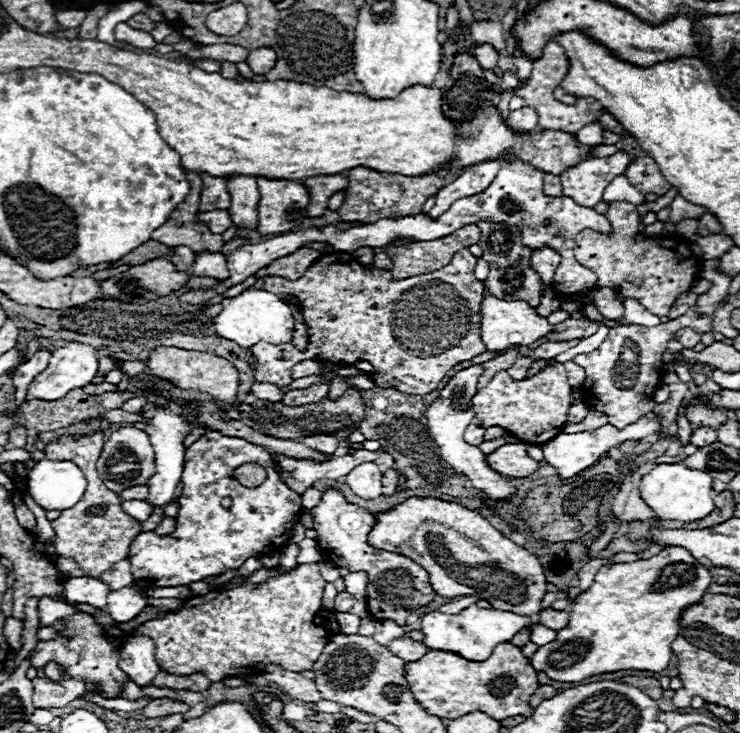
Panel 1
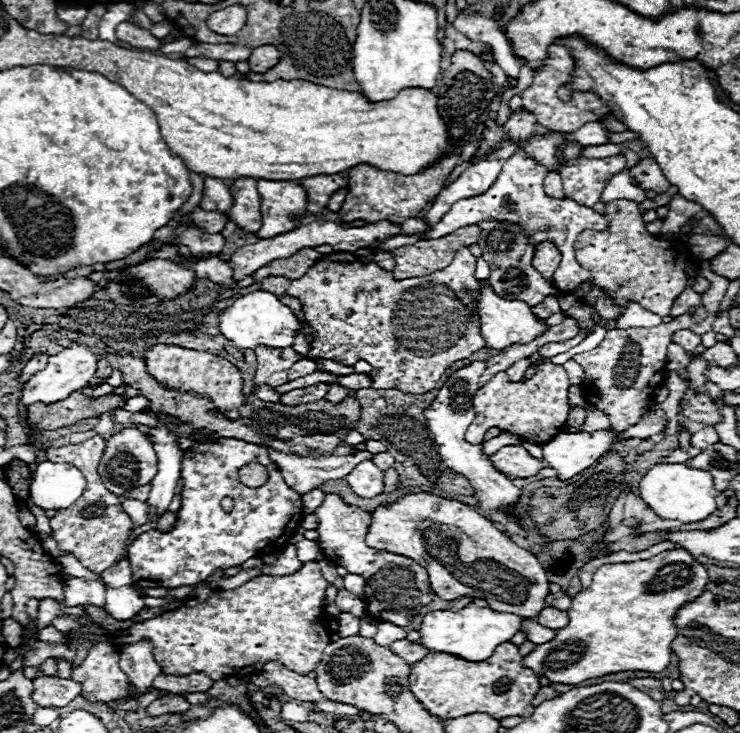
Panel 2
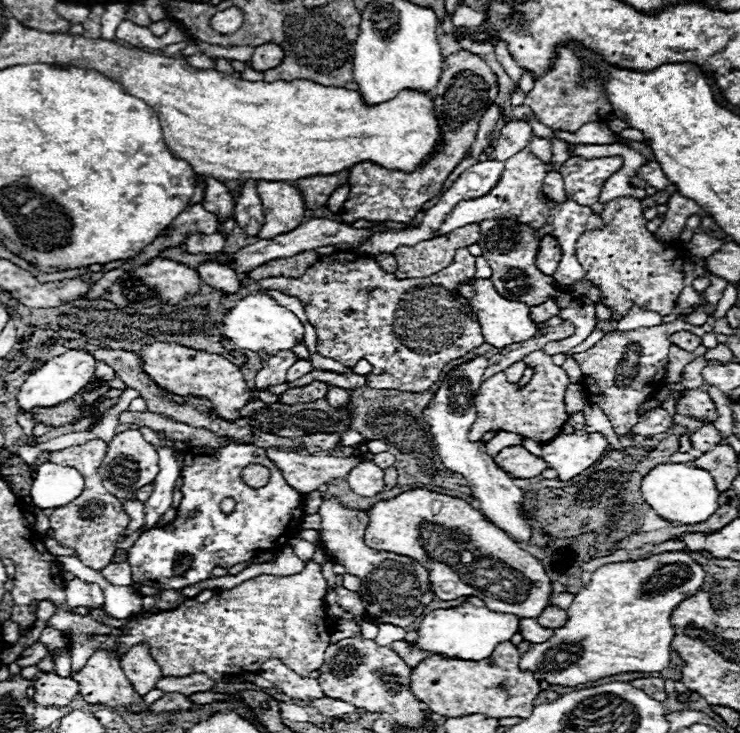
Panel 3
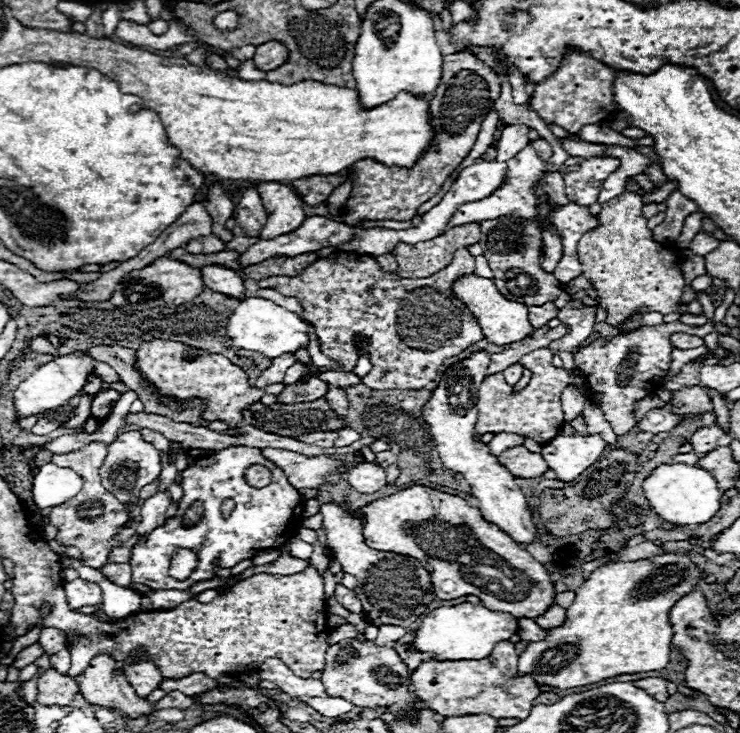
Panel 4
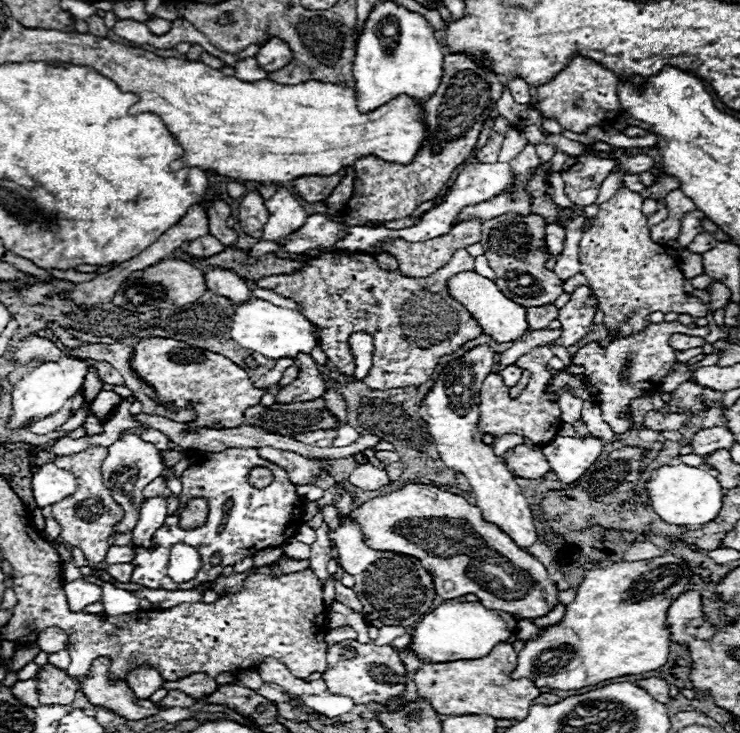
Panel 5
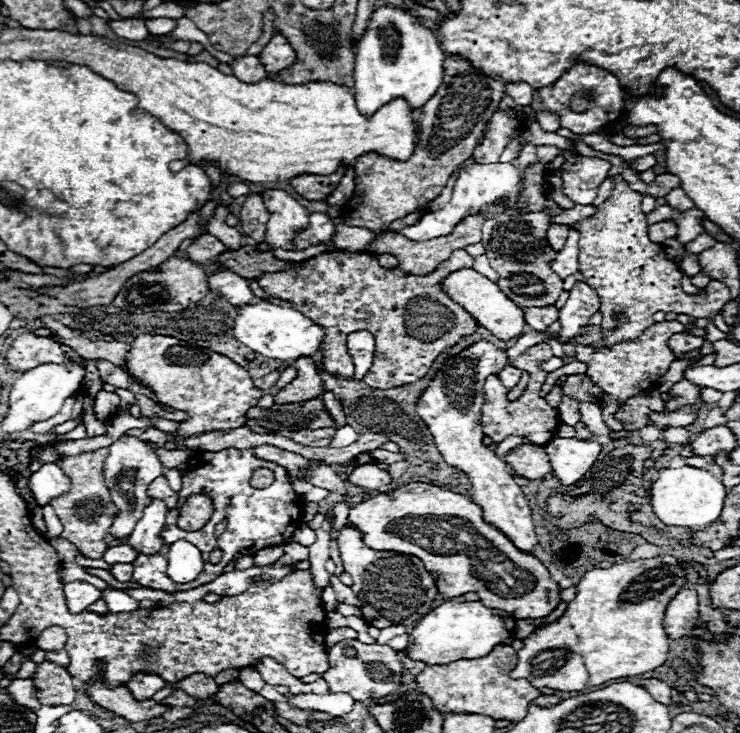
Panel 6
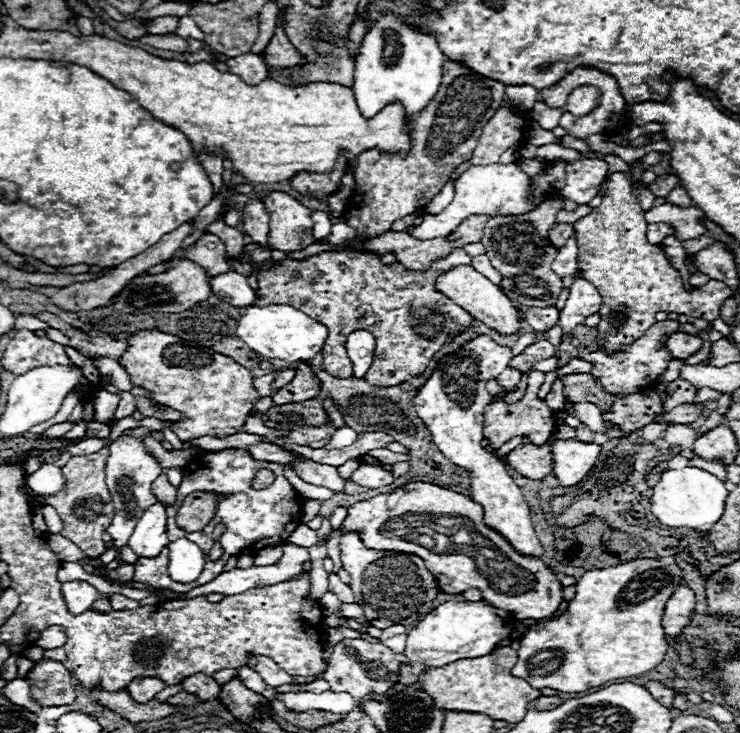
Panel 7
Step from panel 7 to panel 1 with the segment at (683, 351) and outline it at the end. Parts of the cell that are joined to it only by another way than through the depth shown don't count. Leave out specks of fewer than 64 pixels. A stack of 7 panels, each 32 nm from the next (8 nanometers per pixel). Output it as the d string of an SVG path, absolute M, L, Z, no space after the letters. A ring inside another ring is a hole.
M682 328L680 332L676 332L674 340L678 340L684 348L694 348L698 342L700 342L700 334L696 334L694 330L688 330L688 328Z

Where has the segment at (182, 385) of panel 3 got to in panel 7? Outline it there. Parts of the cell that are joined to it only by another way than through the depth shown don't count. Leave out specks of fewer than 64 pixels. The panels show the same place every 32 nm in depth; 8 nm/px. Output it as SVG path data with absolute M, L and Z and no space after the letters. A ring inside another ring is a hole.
M158 330L134 332L120 364L134 386L148 390L158 404L182 414L180 420L172 422L172 430L182 442L200 436L230 436L232 432L238 432L258 402L258 392L252 386L248 368L220 352L204 350L174 334Z

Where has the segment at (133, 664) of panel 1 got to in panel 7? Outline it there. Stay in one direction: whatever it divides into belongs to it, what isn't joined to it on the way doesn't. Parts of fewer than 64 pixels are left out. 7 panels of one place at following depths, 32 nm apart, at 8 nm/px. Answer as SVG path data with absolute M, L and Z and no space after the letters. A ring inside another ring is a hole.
M136 678L136 680L132 680L130 684L128 684L128 692L130 692L130 696L136 700L136 702L140 702L140 704L146 704L146 702L150 702L160 690L164 690L166 688L166 684L162 682L162 680L158 680L158 678Z

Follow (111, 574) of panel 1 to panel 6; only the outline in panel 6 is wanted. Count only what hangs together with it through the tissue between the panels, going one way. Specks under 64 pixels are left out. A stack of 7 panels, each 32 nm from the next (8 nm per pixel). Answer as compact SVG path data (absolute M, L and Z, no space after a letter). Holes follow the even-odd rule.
M116 564L110 570L118 582L130 582L132 578L132 564Z

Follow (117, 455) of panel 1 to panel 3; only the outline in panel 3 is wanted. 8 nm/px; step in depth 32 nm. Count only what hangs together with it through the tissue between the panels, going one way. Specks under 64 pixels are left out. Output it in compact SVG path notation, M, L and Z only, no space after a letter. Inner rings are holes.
M126 430L126 432L116 434L108 442L108 450L106 450L106 456L104 456L98 472L102 476L104 488L108 488L108 492L112 492L116 498L120 498L120 500L136 500L132 496L132 492L136 492L142 486L154 482L154 478L160 472L158 452L150 442L146 442L142 438L142 434L138 430Z

